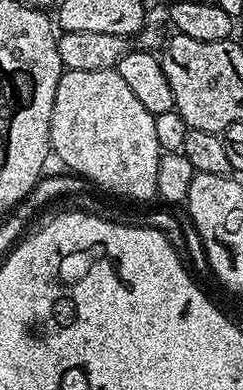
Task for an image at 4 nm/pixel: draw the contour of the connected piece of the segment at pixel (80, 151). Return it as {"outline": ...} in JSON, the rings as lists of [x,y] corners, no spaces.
{"outline":[[[64,70],[61,81],[57,81],[57,97],[53,99],[53,117],[51,118],[51,150],[54,158],[59,158],[64,163],[68,172],[95,183],[99,187],[104,187],[107,191],[112,191],[115,195],[124,195],[127,199],[152,199],[157,196],[157,165],[159,164],[160,149],[157,141],[157,125],[155,124],[155,116],[149,113],[149,109],[145,109],[145,105],[141,105],[141,101],[137,101],[135,94],[130,91],[129,85],[125,85],[125,81],[121,81],[118,70],[110,71],[68,71]]]}

